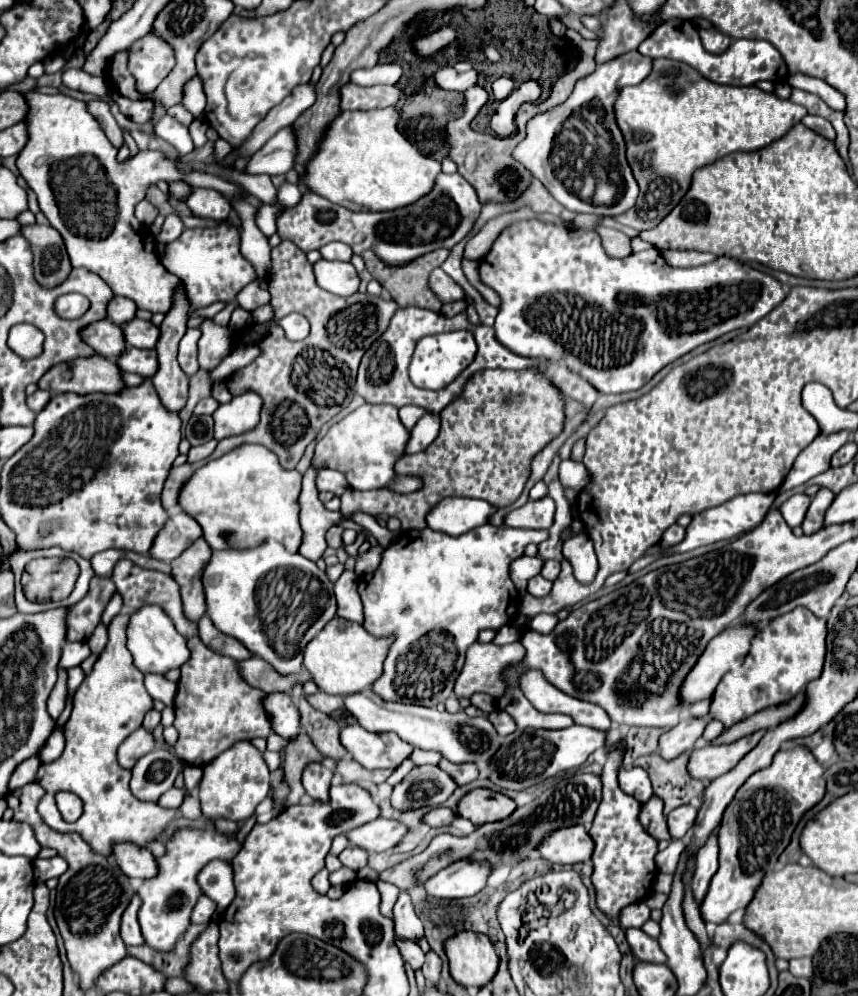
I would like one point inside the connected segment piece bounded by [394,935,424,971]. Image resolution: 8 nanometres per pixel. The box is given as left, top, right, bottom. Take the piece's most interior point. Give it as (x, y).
(412, 954)

